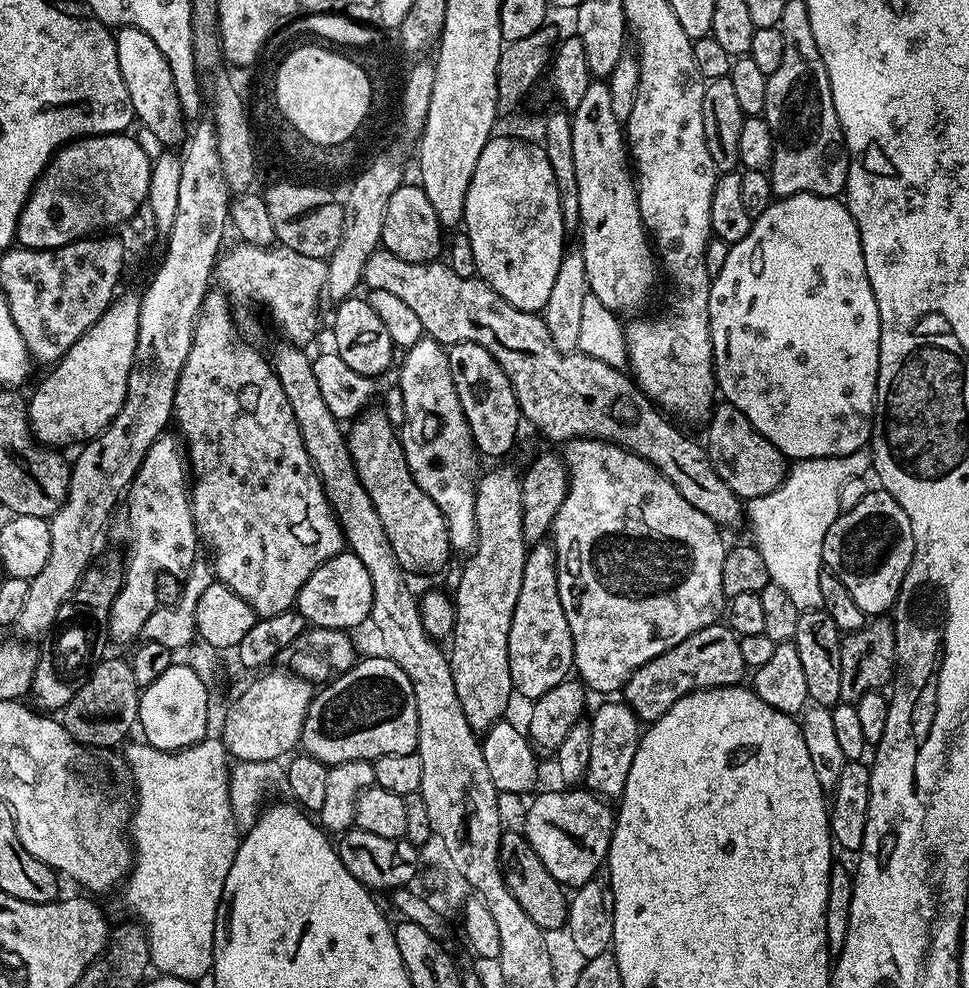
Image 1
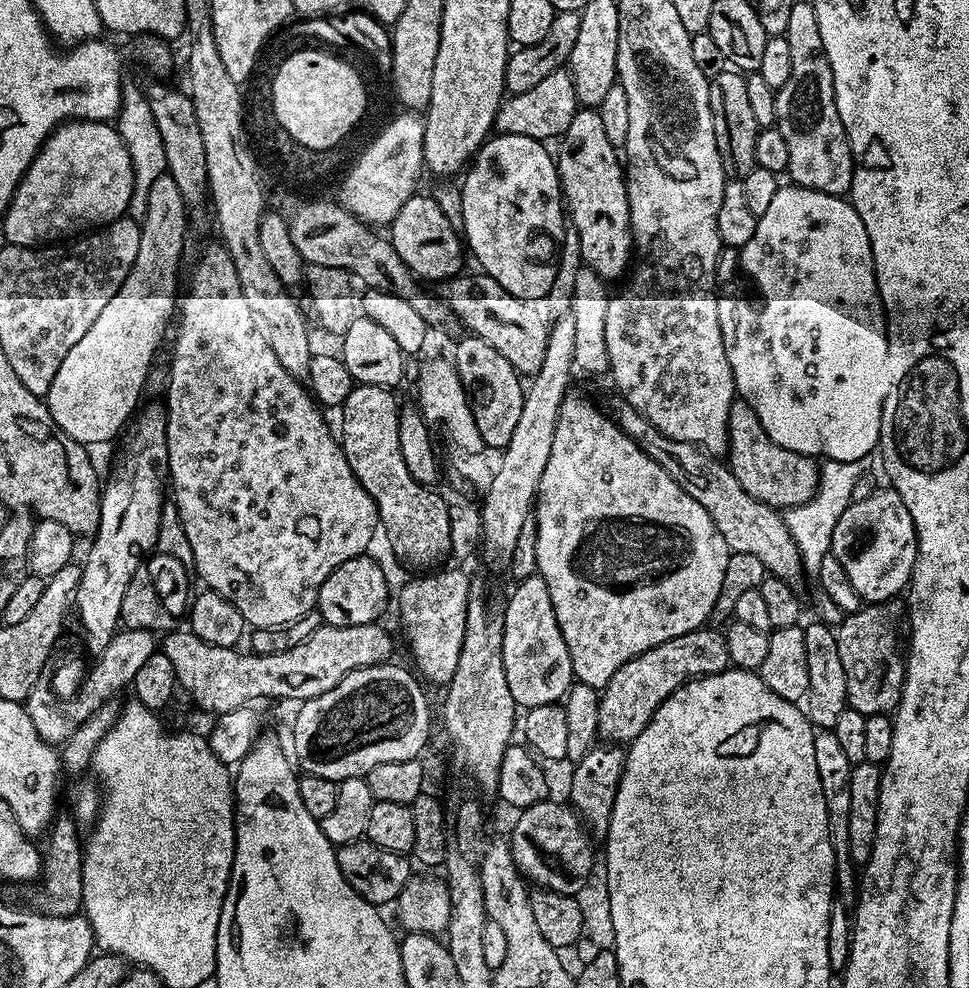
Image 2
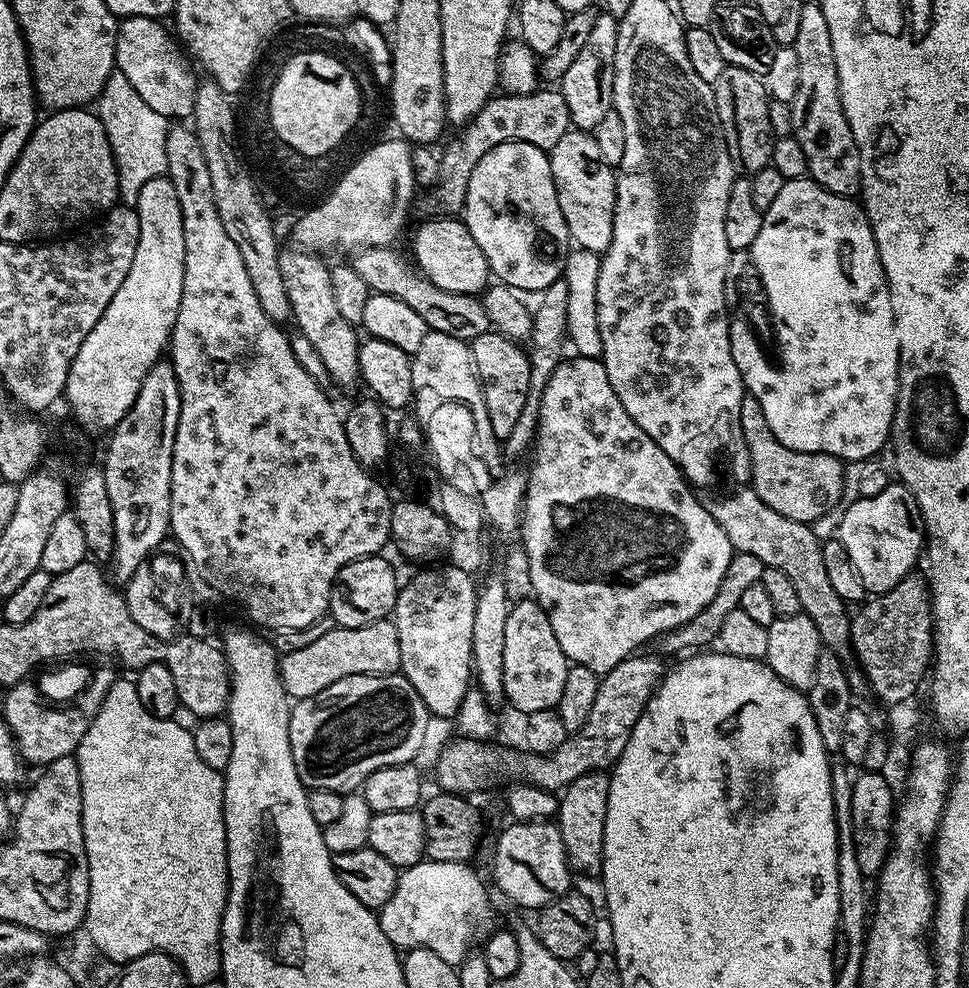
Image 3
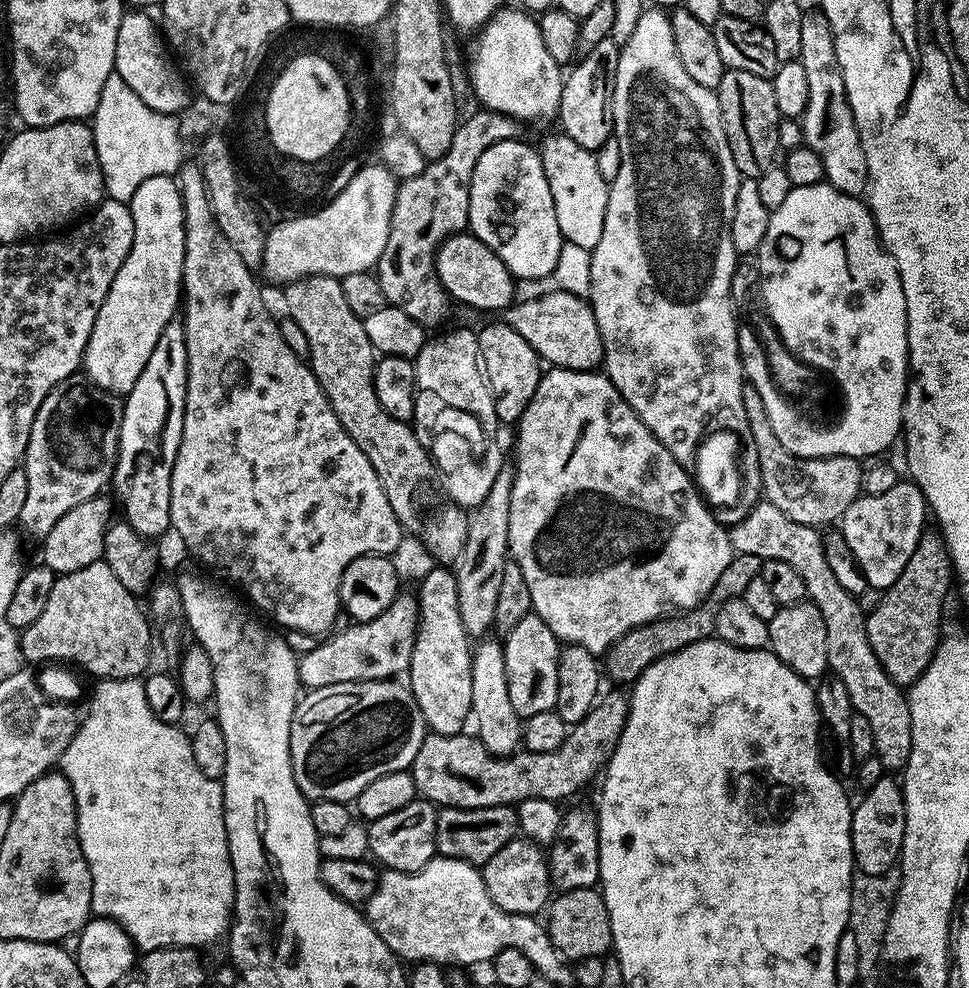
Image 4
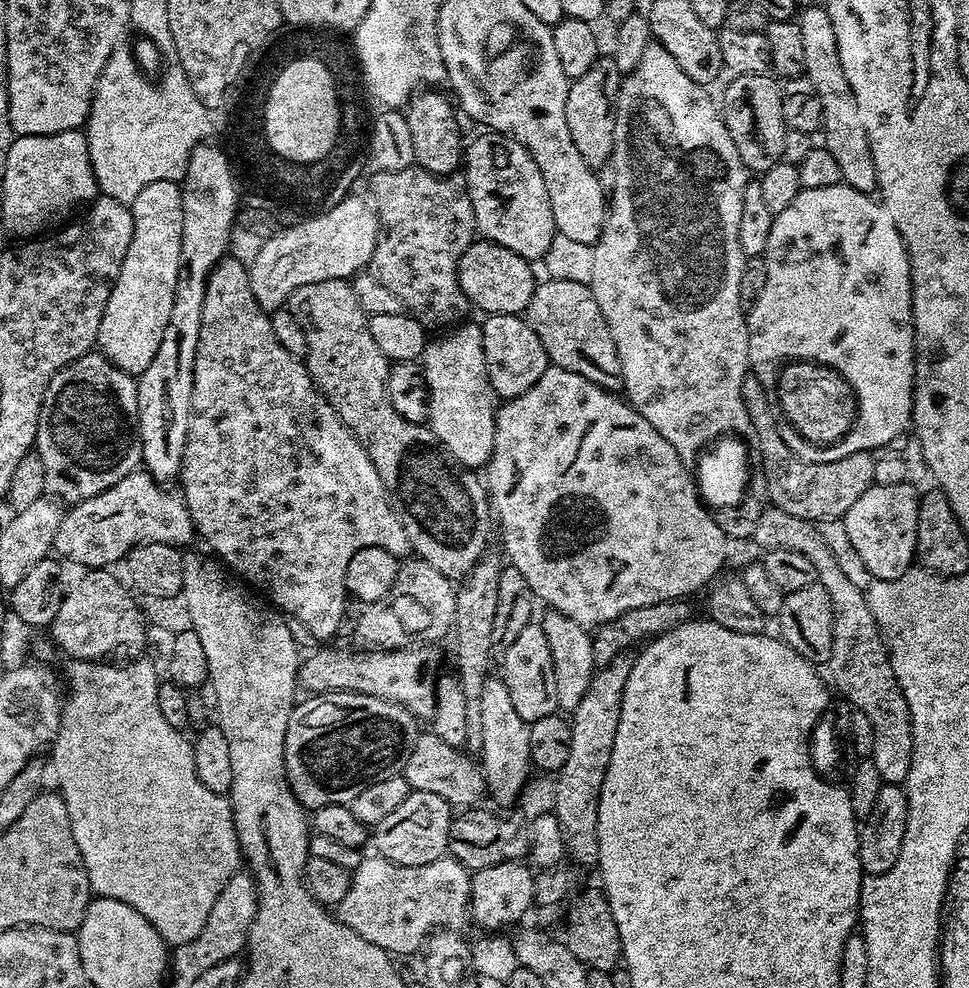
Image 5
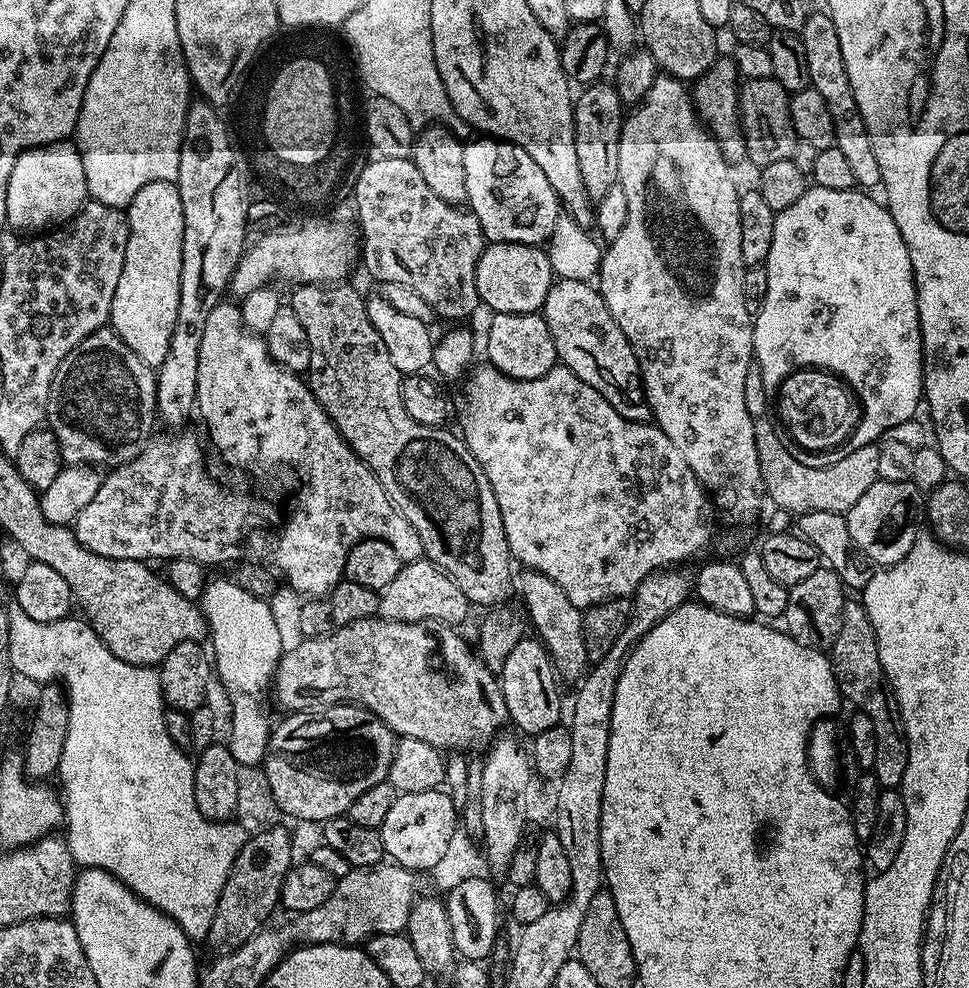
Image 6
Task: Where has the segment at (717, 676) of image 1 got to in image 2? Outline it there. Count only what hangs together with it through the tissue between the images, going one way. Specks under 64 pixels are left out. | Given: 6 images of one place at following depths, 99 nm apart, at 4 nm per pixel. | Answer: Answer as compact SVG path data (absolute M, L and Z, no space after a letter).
M701 626L670 642L662 642L634 658L630 658L618 670L614 678L606 682L600 692L598 706L598 736L601 741L611 742L616 746L627 746L646 730L650 718L674 694L690 680L709 676L724 671L729 667L728 651L724 641L724 632L712 626Z

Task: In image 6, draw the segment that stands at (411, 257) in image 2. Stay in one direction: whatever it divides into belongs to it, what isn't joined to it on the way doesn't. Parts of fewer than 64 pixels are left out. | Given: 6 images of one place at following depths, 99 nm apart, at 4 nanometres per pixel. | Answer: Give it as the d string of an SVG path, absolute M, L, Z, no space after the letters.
M492 242L485 247L484 252L478 258L476 267L476 285L480 295L481 305L490 308L493 313L539 313L546 296L554 281L554 275L550 264L550 258L543 247L534 244L506 244Z

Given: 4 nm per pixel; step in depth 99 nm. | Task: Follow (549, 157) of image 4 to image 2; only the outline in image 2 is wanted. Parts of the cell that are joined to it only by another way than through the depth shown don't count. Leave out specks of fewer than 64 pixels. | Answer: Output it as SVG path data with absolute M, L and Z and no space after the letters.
M595 109L577 113L562 137L562 143L561 156L558 156L562 200L571 227L578 230L581 261L604 282L611 282L615 276L623 277L629 271L634 256L632 227L628 224L628 182L621 153L612 145L610 138L606 138L600 113Z

